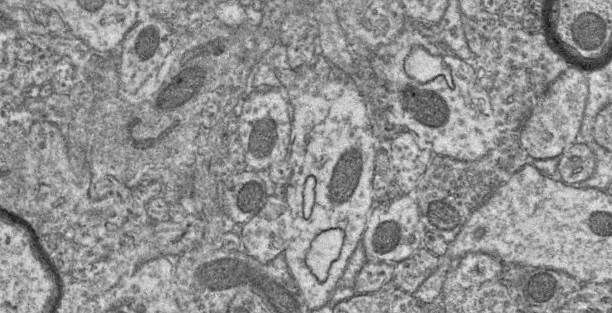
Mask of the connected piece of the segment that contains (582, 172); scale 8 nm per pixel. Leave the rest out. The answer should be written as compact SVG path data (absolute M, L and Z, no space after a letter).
M577 140L559 157L557 175L567 184L580 183L592 176L596 159L591 149Z

